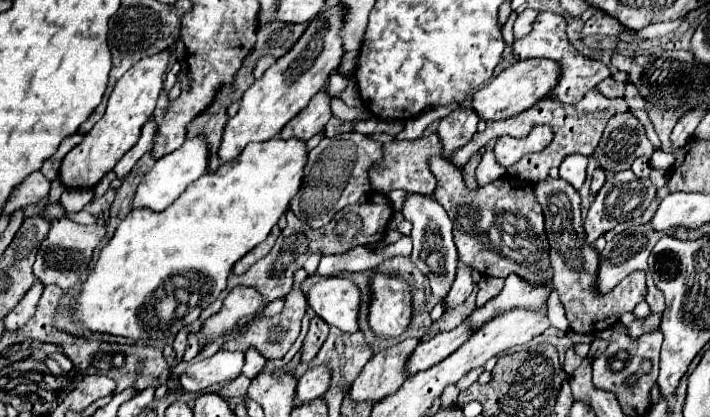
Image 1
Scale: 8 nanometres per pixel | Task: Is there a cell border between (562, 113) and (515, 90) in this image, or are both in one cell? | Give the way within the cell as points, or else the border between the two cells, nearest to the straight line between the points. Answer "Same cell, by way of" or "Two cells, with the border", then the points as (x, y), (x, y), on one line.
Two cells, with the border (488, 123), (507, 120), (512, 116), (517, 116), (532, 108), (542, 98), (549, 97)

